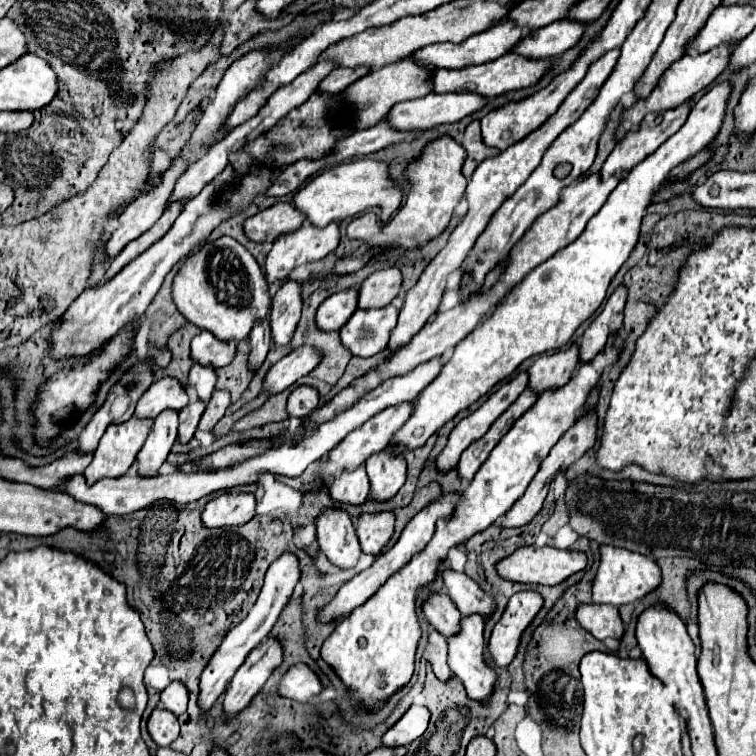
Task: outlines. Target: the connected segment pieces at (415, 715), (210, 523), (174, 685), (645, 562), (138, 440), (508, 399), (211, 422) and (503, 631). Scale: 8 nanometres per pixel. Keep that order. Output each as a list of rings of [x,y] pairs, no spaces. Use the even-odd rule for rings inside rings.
[[[410,706],[408,712],[392,728],[384,732],[382,744],[408,746],[410,742],[414,742],[424,734],[424,730],[428,728],[428,720],[430,720],[430,712],[424,706]]]
[[[222,492],[202,510],[202,522],[208,528],[238,526],[254,518],[256,496],[250,492]]]
[[[170,682],[160,696],[160,702],[166,710],[174,712],[176,716],[186,712],[186,704],[188,704],[188,690],[182,682]]]
[[[600,546],[600,564],[592,584],[592,602],[612,604],[612,606],[630,604],[636,598],[642,598],[644,594],[654,590],[658,584],[660,584],[660,568],[656,560],[624,548]]]
[[[132,416],[128,422],[108,426],[94,452],[94,460],[84,472],[88,484],[106,476],[124,476],[126,470],[132,466],[136,454],[140,452],[142,444],[146,442],[152,424],[154,420]]]
[[[518,372],[512,380],[504,382],[496,392],[492,392],[488,396],[488,400],[470,416],[462,418],[450,438],[446,448],[442,450],[442,454],[436,458],[436,466],[442,472],[448,472],[450,468],[454,468],[458,464],[460,454],[478,438],[482,438],[486,434],[486,430],[494,424],[494,420],[506,412],[506,408],[510,408],[510,404],[528,388],[528,372]]]
[[[216,390],[200,418],[200,424],[198,424],[198,430],[212,430],[216,426],[216,422],[224,416],[226,408],[230,406],[230,394],[228,390]]]
[[[516,592],[498,620],[498,624],[492,630],[492,636],[488,640],[488,652],[496,666],[508,666],[516,654],[520,636],[524,628],[532,622],[532,618],[538,614],[542,606],[542,596],[538,592]]]

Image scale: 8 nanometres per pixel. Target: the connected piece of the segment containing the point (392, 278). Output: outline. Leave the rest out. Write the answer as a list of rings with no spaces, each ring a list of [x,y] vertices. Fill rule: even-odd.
[[[396,268],[378,270],[378,272],[370,274],[360,286],[358,308],[360,310],[384,308],[398,294],[400,284],[402,284],[402,274]]]

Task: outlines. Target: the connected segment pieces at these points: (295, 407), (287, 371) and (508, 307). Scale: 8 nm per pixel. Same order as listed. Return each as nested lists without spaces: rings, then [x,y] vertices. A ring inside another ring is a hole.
[[[298,386],[290,398],[288,398],[288,416],[296,416],[296,418],[304,418],[308,416],[316,406],[320,404],[318,392],[312,386]]]
[[[300,346],[300,348],[292,350],[288,356],[284,356],[282,360],[278,360],[276,364],[270,366],[270,370],[264,376],[264,390],[270,396],[286,390],[298,378],[302,378],[310,370],[314,370],[318,362],[320,362],[318,350],[312,346]]]
[[[728,82],[716,84],[694,104],[692,110],[690,110],[690,104],[686,102],[674,110],[666,110],[662,116],[648,114],[642,120],[638,132],[630,132],[624,140],[620,140],[614,146],[608,160],[604,162],[600,170],[600,178],[626,174],[636,164],[638,166],[630,174],[626,174],[622,182],[612,190],[606,204],[588,222],[586,230],[572,244],[558,250],[552,258],[536,266],[518,286],[514,286],[506,294],[502,304],[494,308],[494,312],[486,316],[480,322],[480,326],[476,326],[476,330],[470,332],[456,346],[450,362],[422,390],[416,404],[404,402],[402,406],[390,406],[378,412],[360,428],[352,430],[338,446],[334,446],[328,452],[328,462],[316,472],[316,476],[320,478],[320,486],[328,484],[328,478],[334,478],[336,474],[344,470],[352,470],[364,464],[370,454],[384,450],[388,444],[396,446],[400,452],[422,446],[436,430],[440,430],[460,410],[468,408],[480,396],[490,392],[494,384],[508,378],[526,358],[548,352],[548,350],[558,350],[564,344],[568,344],[574,330],[598,310],[598,306],[606,298],[606,290],[612,278],[616,276],[620,266],[626,262],[626,258],[634,250],[638,242],[638,234],[640,234],[640,224],[642,224],[648,204],[652,202],[652,196],[664,184],[664,180],[674,170],[674,166],[698,154],[698,150],[706,148],[712,142],[712,138],[718,134],[724,112],[726,112],[728,94],[730,94]]]

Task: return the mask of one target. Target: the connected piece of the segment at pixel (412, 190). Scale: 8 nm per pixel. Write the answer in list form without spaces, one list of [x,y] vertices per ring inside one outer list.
[[[440,136],[430,140],[422,154],[414,160],[408,162],[406,166],[406,176],[408,176],[408,194],[402,206],[396,210],[396,214],[388,222],[378,222],[376,214],[364,212],[358,218],[354,218],[348,228],[346,236],[350,240],[362,240],[370,248],[382,248],[382,246],[392,246],[392,248],[402,248],[402,250],[416,250],[430,240],[438,238],[450,218],[454,208],[464,196],[464,190],[468,186],[466,176],[462,174],[462,162],[466,160],[466,150],[452,138],[452,136]]]

